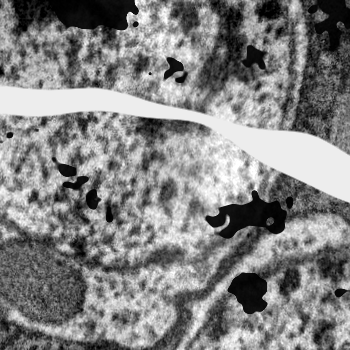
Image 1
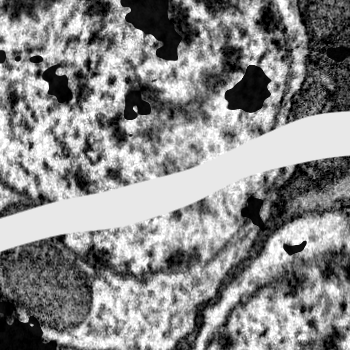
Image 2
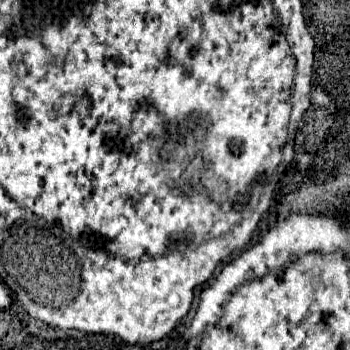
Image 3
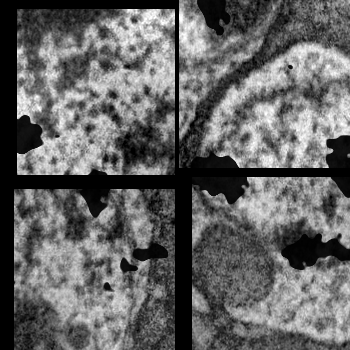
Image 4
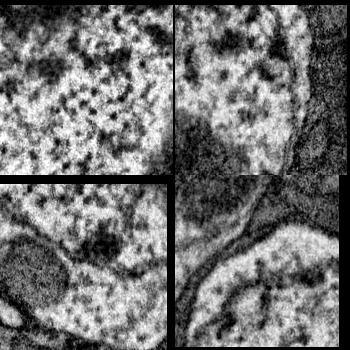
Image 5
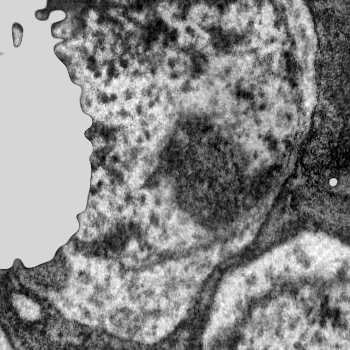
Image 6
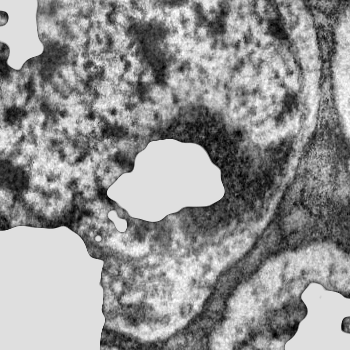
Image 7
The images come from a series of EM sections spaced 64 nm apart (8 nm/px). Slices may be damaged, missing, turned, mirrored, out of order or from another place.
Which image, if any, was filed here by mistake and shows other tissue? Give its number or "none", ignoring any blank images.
none

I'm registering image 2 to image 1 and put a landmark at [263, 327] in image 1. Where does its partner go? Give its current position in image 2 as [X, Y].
[271, 334]

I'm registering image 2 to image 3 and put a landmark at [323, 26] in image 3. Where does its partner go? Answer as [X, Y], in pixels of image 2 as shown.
[322, 21]

